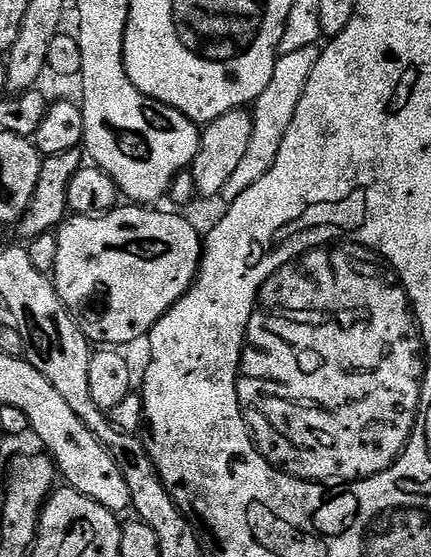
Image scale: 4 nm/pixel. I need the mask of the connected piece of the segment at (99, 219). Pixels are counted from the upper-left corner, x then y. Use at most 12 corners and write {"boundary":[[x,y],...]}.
{"boundary":[[119,204],[57,227],[52,281],[91,343],[143,341],[203,235]]}

